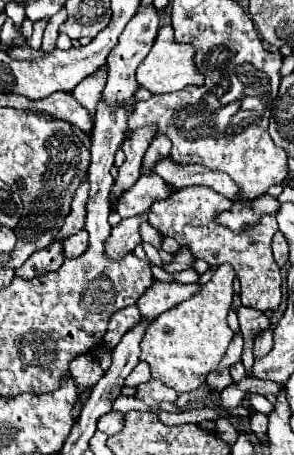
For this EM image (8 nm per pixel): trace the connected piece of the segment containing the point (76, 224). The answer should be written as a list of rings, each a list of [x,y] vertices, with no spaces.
[[[87,181],[81,183],[79,191],[75,193],[75,199],[71,205],[71,215],[65,217],[65,223],[63,223],[61,231],[55,235],[55,241],[65,241],[67,237],[79,233],[85,227],[85,213],[87,213],[85,205],[87,205]]]

